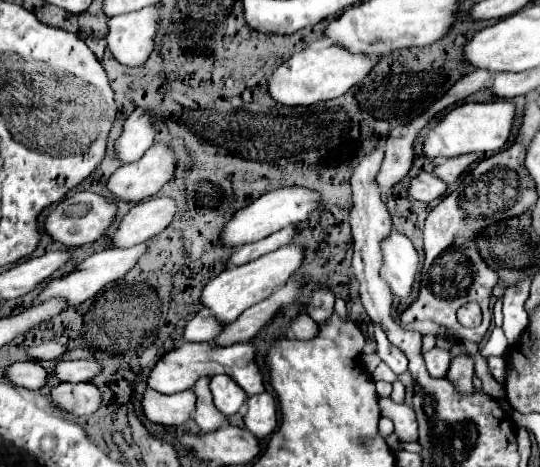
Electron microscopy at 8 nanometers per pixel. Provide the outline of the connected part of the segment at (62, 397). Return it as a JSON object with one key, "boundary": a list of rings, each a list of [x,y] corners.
{"boundary":[[[59,383],[51,389],[51,397],[55,407],[73,415],[91,415],[101,401],[93,383]]]}

